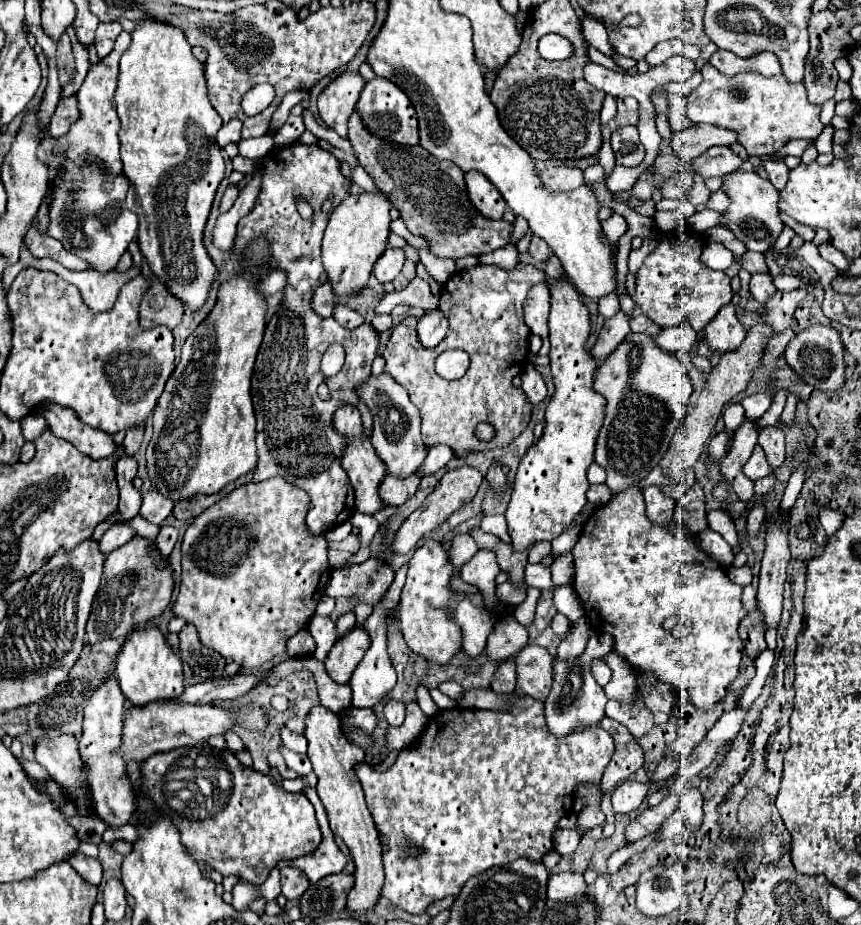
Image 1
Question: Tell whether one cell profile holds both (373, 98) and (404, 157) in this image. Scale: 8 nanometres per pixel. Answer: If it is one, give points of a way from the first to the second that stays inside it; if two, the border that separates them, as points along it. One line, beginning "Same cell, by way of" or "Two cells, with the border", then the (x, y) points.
Two cells, with the border (357, 107), (366, 128), (373, 135), (409, 147), (419, 145)

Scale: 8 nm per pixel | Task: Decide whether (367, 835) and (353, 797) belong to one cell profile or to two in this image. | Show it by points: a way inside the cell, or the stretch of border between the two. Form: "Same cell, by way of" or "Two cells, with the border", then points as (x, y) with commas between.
Same cell, by way of (352, 824)

